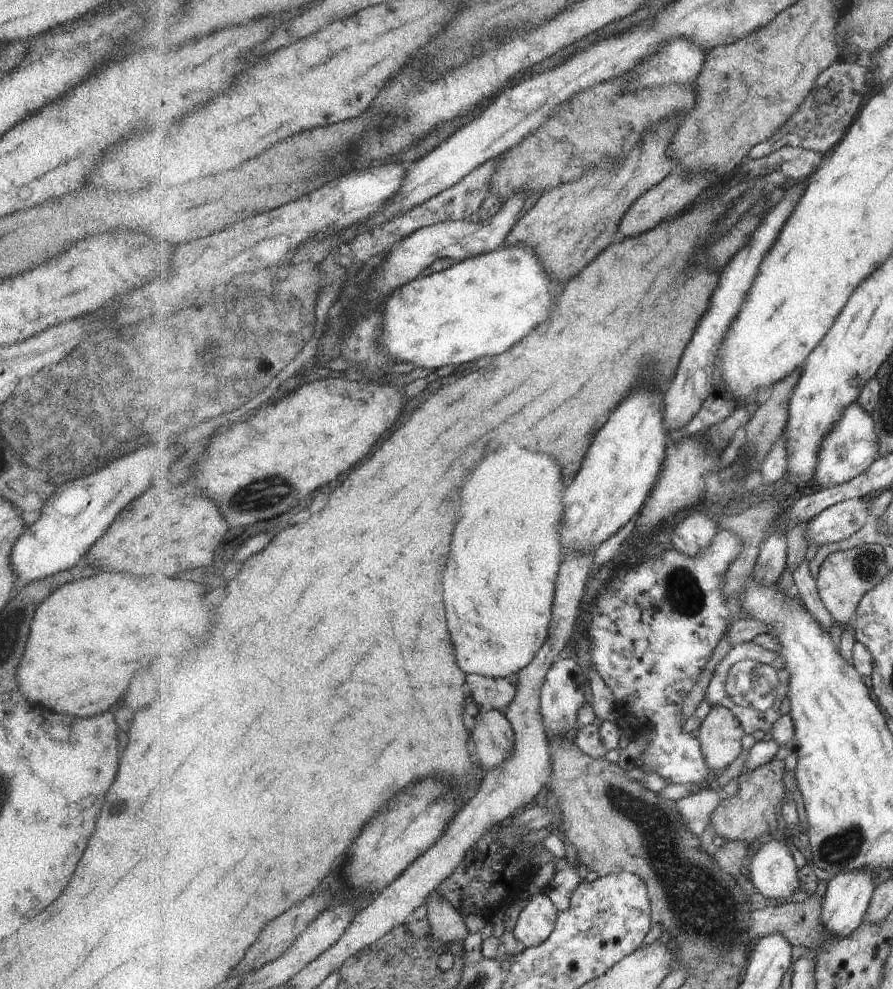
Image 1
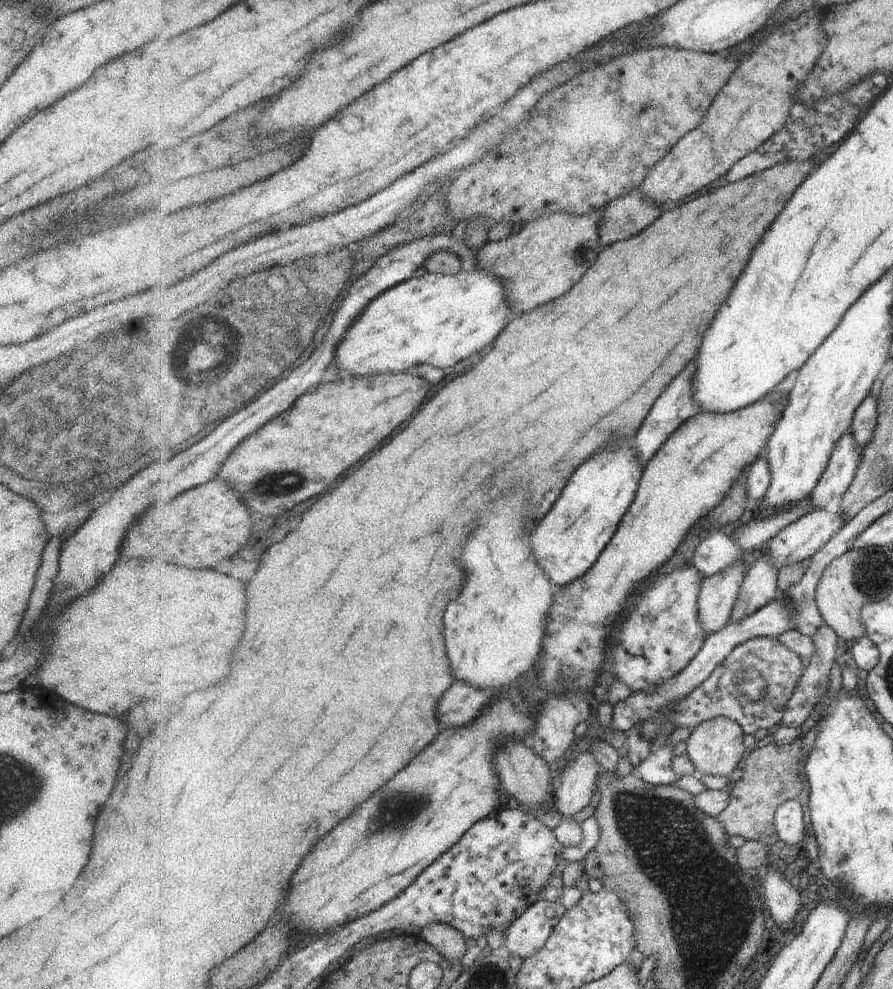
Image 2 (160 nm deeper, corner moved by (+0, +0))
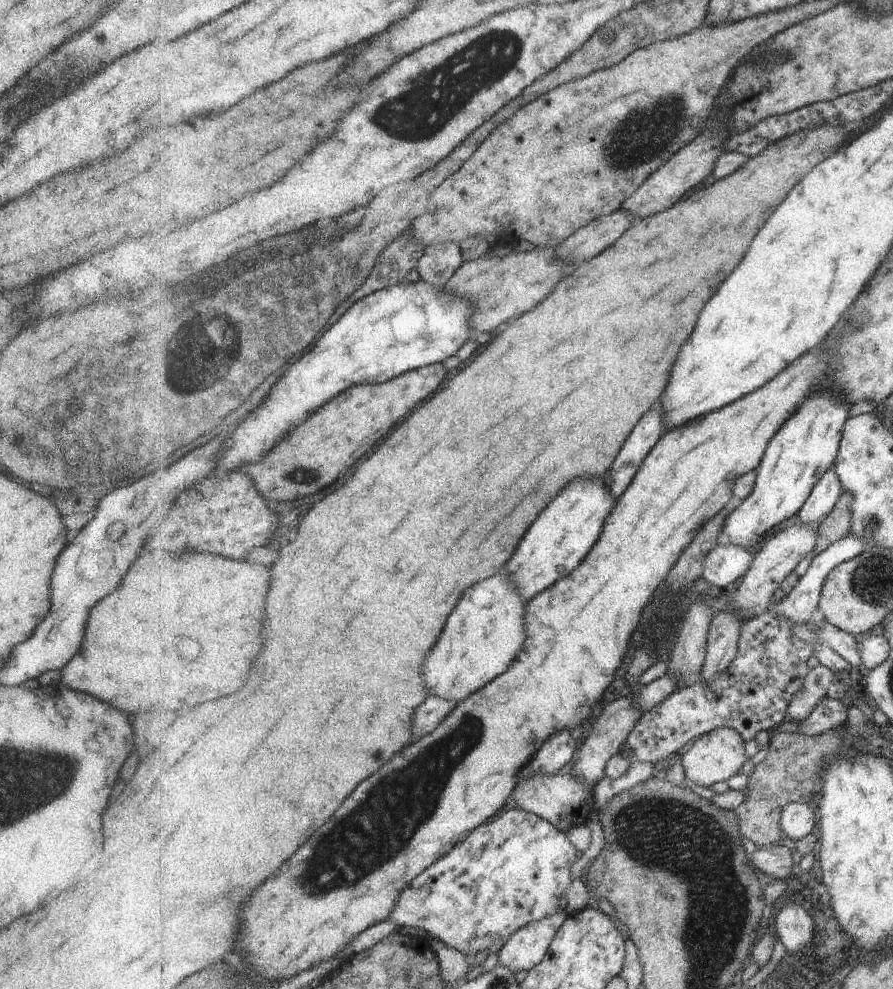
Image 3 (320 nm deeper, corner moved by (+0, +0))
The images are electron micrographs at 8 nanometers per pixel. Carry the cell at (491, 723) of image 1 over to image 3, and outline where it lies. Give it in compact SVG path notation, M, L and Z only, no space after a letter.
M529 770L522 773L512 797L515 798L515 802L521 809L546 819L559 831L565 833L575 826L584 825L591 818L591 812L597 811L595 800L593 800L594 788L587 784L587 780L579 778L577 782L575 776L571 776L568 770L558 774L537 772L529 775L528 773L530 773Z

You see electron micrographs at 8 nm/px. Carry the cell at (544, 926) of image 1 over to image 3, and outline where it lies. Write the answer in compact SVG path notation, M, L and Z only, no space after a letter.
M560 910L553 916L531 922L517 930L498 953L498 962L509 966L513 972L533 970L543 963L555 936L562 929L568 915Z

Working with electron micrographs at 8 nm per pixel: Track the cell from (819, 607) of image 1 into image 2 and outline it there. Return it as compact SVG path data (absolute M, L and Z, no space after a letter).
M826 624L824 627L821 627L813 640L816 646L815 654L811 657L810 663L804 669L798 686L794 690L794 696L791 697L790 704L787 705L781 726L799 728L809 720L813 708L815 708L815 705L821 700L827 690L833 664L840 661L843 657L842 644L839 642L840 637L829 625Z

